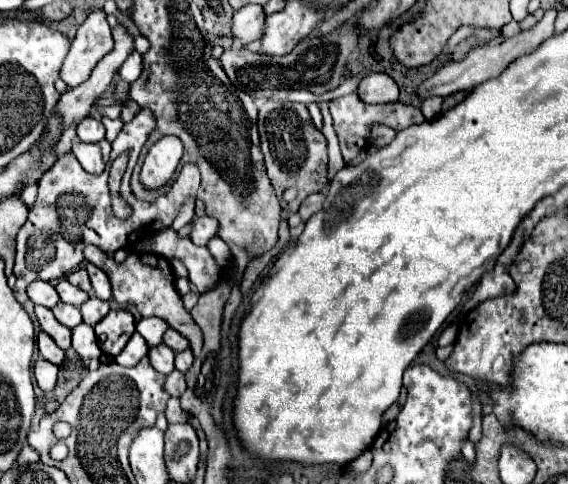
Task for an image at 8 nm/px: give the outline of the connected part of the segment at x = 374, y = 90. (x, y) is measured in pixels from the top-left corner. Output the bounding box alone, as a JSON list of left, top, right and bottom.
[358,73,398,103]

